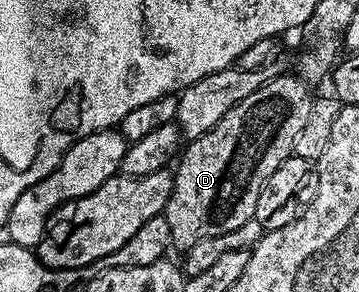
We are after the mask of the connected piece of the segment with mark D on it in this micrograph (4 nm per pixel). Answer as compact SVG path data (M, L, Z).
M271 75L260 90L248 94L248 98L244 98L244 102L236 102L236 106L232 106L232 110L228 110L228 114L224 114L224 118L220 118L220 122L216 122L216 126L212 126L212 130L208 130L202 136L197 136L195 140L189 141L185 145L184 151L176 160L178 169L173 169L172 172L174 185L172 186L172 194L168 198L164 213L168 222L168 230L170 231L170 242L175 249L190 249L196 242L201 242L204 238L215 238L217 235L227 234L228 231L239 229L244 222L255 219L254 211L257 208L257 200L262 197L262 188L273 179L277 174L278 168L294 155L296 137L300 135L300 130L303 126L308 123L308 113L312 111L312 106L314 105L315 97L313 95L310 96L310 92L312 92L311 85L307 84L305 80L299 78L297 75L294 76Z

